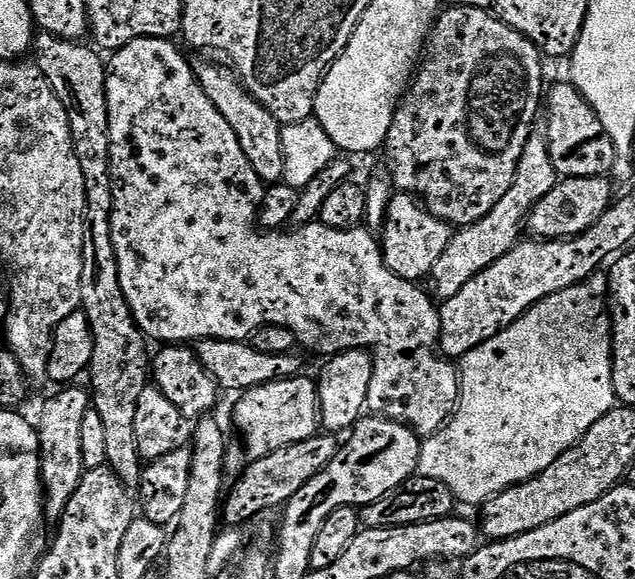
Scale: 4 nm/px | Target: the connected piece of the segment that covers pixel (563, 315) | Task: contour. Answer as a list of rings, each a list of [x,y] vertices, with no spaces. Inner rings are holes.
[[[599,271],[584,283],[576,283],[576,287],[568,287],[568,291],[556,291],[556,295],[548,295],[548,299],[536,303],[524,316],[516,319],[516,323],[512,323],[507,329],[500,331],[500,335],[492,335],[492,339],[488,339],[488,343],[480,343],[480,347],[468,351],[468,355],[461,358],[458,405],[454,408],[454,413],[446,422],[446,426],[422,441],[417,476],[440,479],[440,483],[444,483],[444,487],[448,487],[448,491],[452,491],[455,502],[462,504],[463,501],[466,505],[481,507],[488,498],[496,496],[500,491],[540,475],[540,471],[544,471],[544,467],[552,467],[552,463],[556,463],[556,459],[560,459],[560,455],[564,455],[564,451],[571,449],[586,434],[588,427],[592,427],[592,423],[596,423],[601,417],[608,415],[610,409],[615,408],[616,398],[612,383],[610,347],[608,277],[605,272]]]

